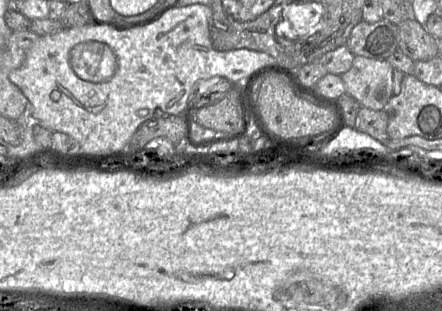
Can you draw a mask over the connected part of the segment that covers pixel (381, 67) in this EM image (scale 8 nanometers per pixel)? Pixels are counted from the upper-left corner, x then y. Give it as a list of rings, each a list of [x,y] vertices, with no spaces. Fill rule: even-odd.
[[[354,56],[350,69],[341,74],[345,91],[361,106],[382,110],[393,94],[393,67],[386,59]]]

